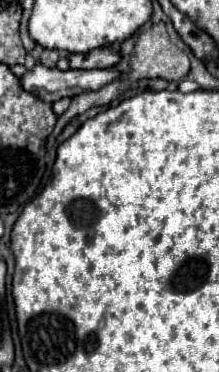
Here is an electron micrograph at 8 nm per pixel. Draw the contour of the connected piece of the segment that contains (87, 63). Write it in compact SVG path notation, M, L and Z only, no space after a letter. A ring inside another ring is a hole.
M97 48L89 54L71 54L69 68L71 70L95 70L105 66L115 66L119 62L119 52L113 48Z

